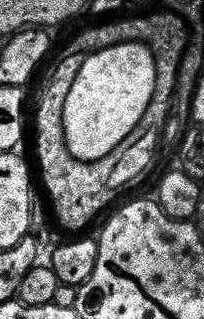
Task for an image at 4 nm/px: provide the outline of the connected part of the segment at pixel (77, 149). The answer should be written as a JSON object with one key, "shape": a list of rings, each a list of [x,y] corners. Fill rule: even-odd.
{"shape":[[[125,42],[88,55],[65,101],[65,143],[80,162],[103,160],[128,140],[155,96],[156,61],[142,42]]]}

